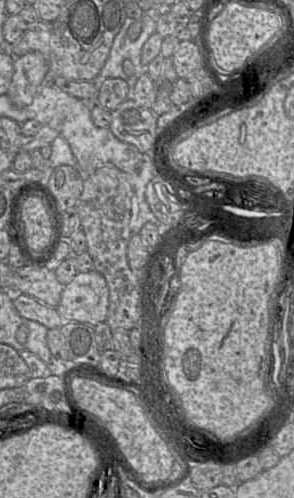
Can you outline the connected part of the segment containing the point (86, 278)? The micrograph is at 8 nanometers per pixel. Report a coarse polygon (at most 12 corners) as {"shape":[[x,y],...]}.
{"shape":[[96,270],[64,286],[65,321],[106,322],[109,288]]}

